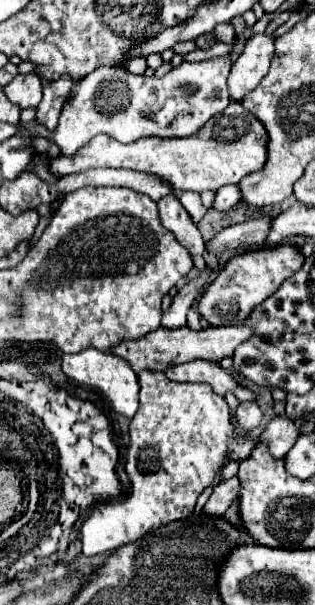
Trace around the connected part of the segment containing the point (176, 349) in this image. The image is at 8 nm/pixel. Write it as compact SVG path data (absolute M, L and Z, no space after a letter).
M245 323L235 325L235 327L231 327L231 325L229 327L211 327L209 325L207 329L199 329L199 331L193 331L189 327L179 327L179 329L159 327L157 331L151 331L149 335L145 335L143 339L123 341L121 345L113 347L111 353L129 361L129 365L135 373L141 373L145 369L147 371L167 371L173 365L187 363L187 361L193 361L193 359L209 359L209 361L219 363L225 357L233 357L235 349L243 341L247 341L251 335L253 335L253 329Z

